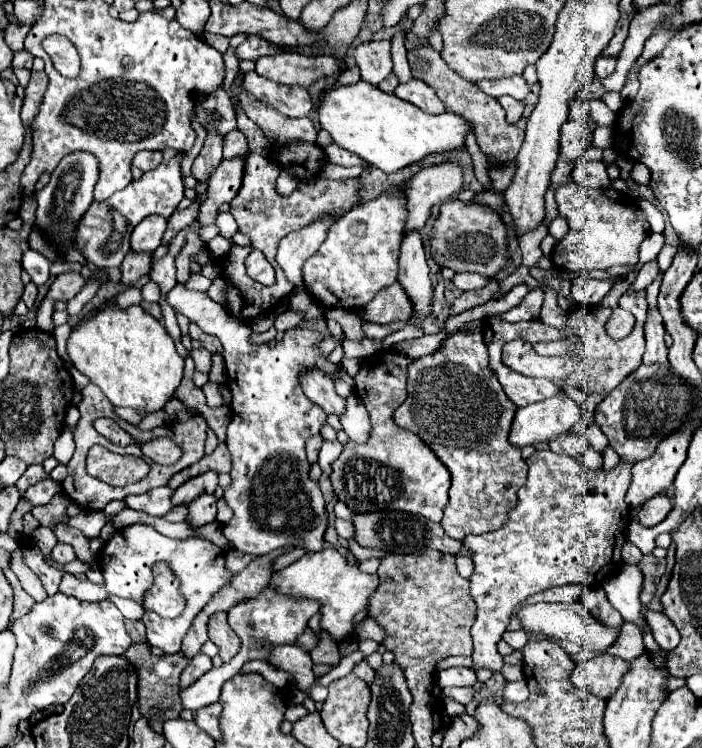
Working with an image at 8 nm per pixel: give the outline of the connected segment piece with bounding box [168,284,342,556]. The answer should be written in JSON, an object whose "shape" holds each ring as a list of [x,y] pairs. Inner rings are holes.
{"shape":[[[176,284],[168,292],[168,304],[196,322],[204,332],[216,336],[224,346],[224,360],[226,360],[226,384],[232,392],[232,420],[226,432],[226,446],[230,446],[232,454],[232,484],[224,490],[226,504],[234,510],[234,518],[222,528],[222,534],[232,542],[238,552],[262,556],[276,548],[292,546],[292,548],[306,548],[310,552],[322,550],[324,532],[328,526],[328,514],[324,510],[324,498],[316,482],[308,478],[308,462],[306,462],[306,438],[320,434],[320,428],[326,424],[326,414],[306,400],[300,374],[312,368],[322,370],[326,376],[336,380],[342,366],[328,362],[328,358],[320,352],[318,342],[324,338],[316,330],[308,328],[290,328],[284,332],[284,338],[274,346],[268,344],[254,344],[250,340],[252,328],[242,320],[236,320],[226,310],[220,308],[214,300],[210,300],[204,292],[186,290],[182,284]]]}

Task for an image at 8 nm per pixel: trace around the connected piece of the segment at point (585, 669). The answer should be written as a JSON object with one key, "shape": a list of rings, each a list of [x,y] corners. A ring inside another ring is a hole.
{"shape":[[[600,654],[582,664],[576,664],[576,670],[572,672],[572,682],[578,688],[594,692],[596,696],[608,700],[620,688],[626,670],[626,660],[612,654]]]}

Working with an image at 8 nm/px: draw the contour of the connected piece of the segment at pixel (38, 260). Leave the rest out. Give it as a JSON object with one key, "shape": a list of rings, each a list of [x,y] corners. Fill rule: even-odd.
{"shape":[[[34,250],[24,252],[22,268],[30,274],[30,278],[36,286],[42,286],[50,278],[50,260],[44,258],[42,254],[34,252]]]}

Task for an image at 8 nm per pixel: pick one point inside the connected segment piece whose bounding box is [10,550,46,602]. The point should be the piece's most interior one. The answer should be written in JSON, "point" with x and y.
{"point":[29,580]}

